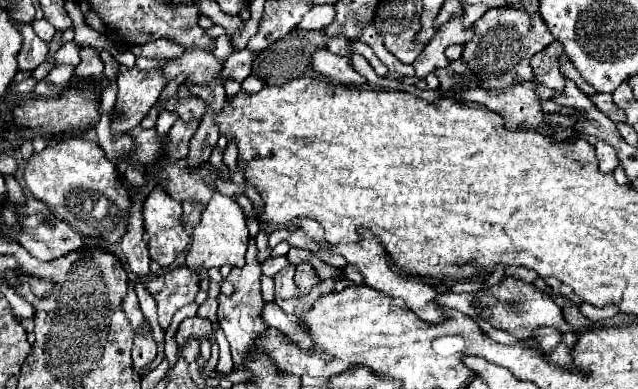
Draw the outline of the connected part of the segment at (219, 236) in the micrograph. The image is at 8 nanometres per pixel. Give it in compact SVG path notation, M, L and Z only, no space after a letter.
M215 193L201 215L201 223L193 229L193 241L187 251L187 267L195 273L211 267L223 267L223 265L243 267L247 243L249 243L249 229L241 207L233 199Z

